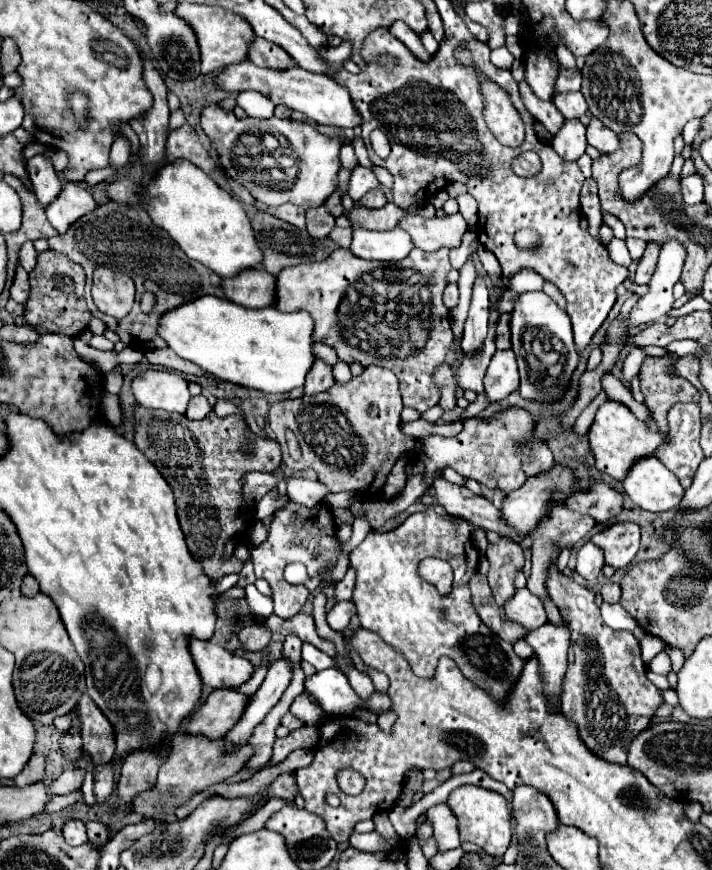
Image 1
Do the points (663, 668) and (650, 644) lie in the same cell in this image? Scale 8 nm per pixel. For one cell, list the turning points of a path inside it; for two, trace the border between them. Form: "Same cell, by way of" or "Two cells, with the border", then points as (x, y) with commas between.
Two cells, with the border (648, 669), (649, 665), (652, 663), (652, 660), (660, 652), (666, 650)

